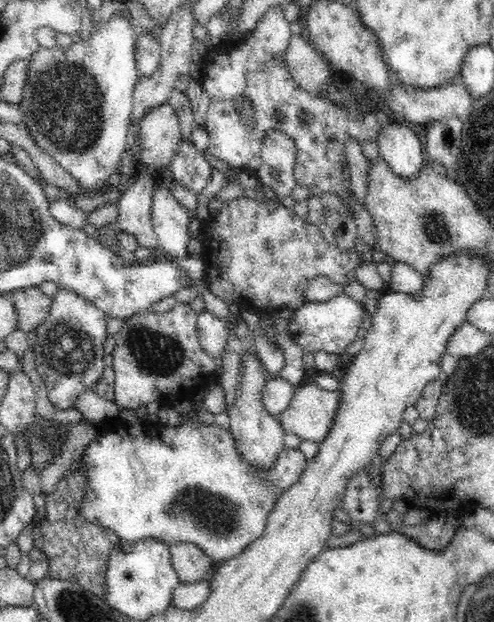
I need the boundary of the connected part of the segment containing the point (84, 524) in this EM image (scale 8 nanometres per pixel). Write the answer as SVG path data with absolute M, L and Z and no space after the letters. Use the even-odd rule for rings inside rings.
M75 469L59 481L53 495L47 495L47 517L33 530L34 546L45 551L49 569L47 578L60 578L78 584L93 595L104 597L108 586L108 559L116 545L120 543L113 530L81 516L81 507L87 497L85 479Z

